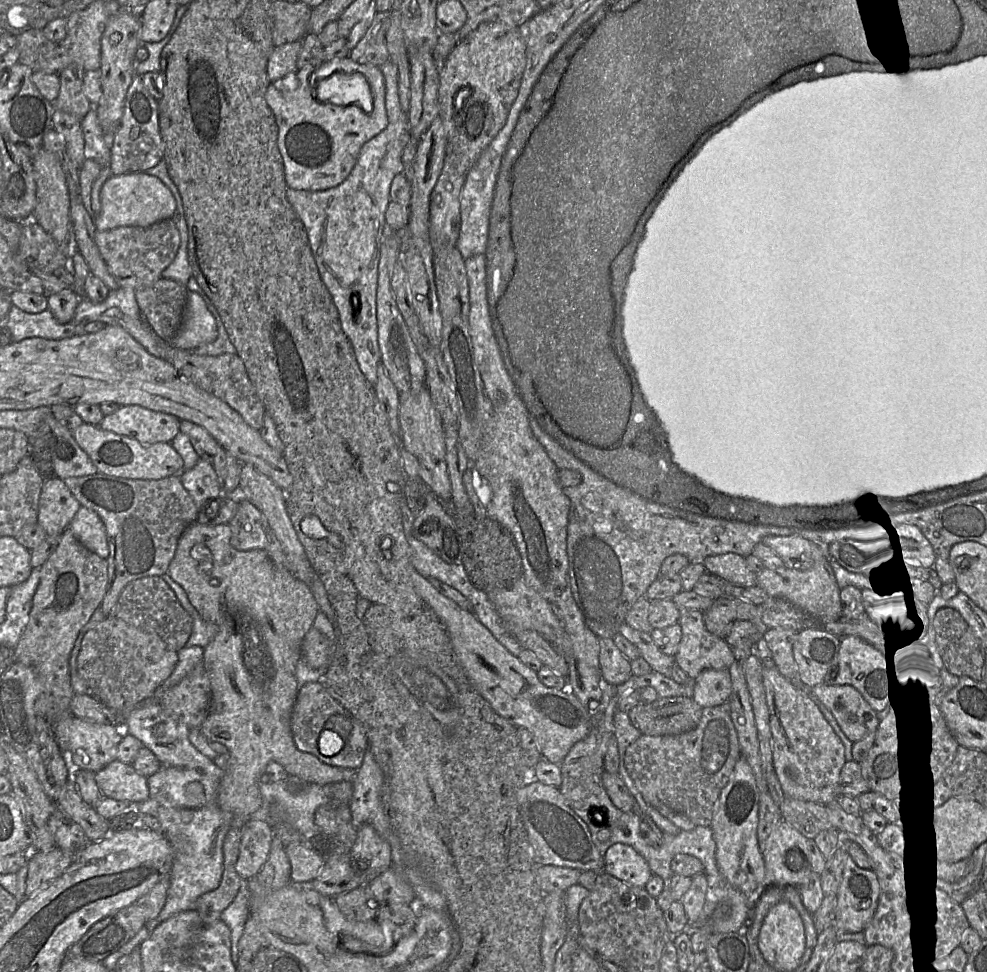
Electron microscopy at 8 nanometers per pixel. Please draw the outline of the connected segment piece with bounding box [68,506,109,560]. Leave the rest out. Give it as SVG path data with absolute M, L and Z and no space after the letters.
M81 506L68 528L88 550L105 560L107 559L109 546L106 528L95 512Z

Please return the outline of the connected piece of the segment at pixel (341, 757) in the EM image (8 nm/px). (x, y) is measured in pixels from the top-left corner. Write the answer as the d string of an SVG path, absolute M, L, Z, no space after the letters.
M321 681L309 682L299 687L291 713L291 730L299 750L313 754L322 762L334 767L357 770L362 765L368 751L367 732L362 722L337 702Z

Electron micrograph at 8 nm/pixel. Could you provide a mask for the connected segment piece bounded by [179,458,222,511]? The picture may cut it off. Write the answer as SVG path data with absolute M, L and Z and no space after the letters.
M200 458L191 469L182 470L179 477L199 511L209 500L222 496L217 474L212 464L204 459Z

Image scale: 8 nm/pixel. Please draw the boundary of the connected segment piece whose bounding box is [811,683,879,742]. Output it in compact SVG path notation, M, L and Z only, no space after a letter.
M821 683L812 687L811 693L831 712L851 742L876 732L879 722L876 712L853 686Z

